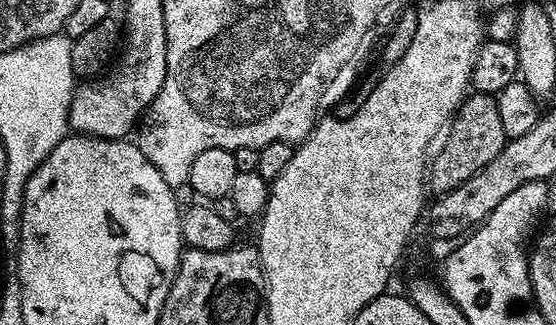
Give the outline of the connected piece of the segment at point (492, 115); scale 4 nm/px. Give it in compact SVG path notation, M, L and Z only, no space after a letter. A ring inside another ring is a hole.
M473 92L461 101L460 108L453 114L449 137L440 141L441 149L437 157L432 157L427 168L427 188L430 193L440 194L455 190L467 178L479 174L487 162L499 158L503 146L507 142L503 121L499 118L499 106L492 95L483 92Z

